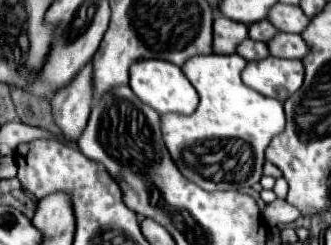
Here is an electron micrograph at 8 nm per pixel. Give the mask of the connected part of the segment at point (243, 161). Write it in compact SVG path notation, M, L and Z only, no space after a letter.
M241 55L191 57L181 69L195 85L201 101L193 115L169 113L161 117L167 149L181 173L207 191L253 187L263 175L265 149L271 139L285 131L283 103L247 87L241 79L247 59Z

